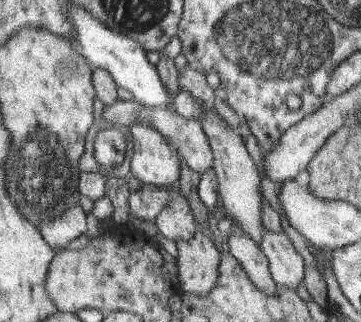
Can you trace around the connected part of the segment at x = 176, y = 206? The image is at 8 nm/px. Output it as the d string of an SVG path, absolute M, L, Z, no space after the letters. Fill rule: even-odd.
M172 191L172 198L161 209L157 216L156 225L164 237L175 242L178 240L192 240L199 230L194 219L192 206L178 191Z

